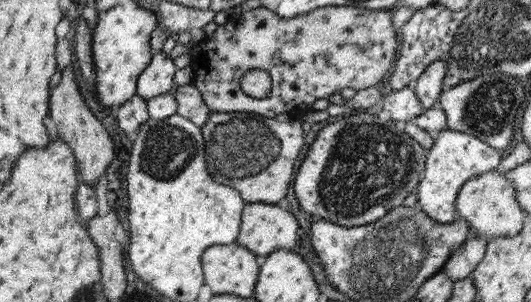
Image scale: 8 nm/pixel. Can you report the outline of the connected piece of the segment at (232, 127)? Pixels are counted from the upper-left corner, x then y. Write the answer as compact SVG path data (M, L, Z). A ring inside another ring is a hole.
M212 112L199 128L204 140L208 175L233 187L245 203L276 204L288 189L294 161L304 145L302 123L289 113L264 117L252 112Z

